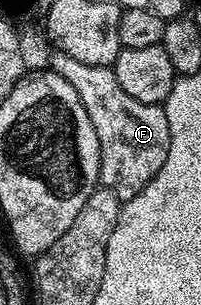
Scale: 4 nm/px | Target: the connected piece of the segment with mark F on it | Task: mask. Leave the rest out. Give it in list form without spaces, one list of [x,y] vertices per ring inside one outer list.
[[[58,51],[52,54],[50,72],[65,79],[65,83],[77,91],[77,99],[81,99],[81,107],[85,107],[93,131],[97,131],[97,143],[101,147],[99,180],[102,188],[113,191],[120,202],[132,201],[151,182],[153,175],[161,171],[169,155],[169,119],[163,105],[133,99],[133,95],[126,93],[121,83],[117,83],[114,68],[81,63]]]

